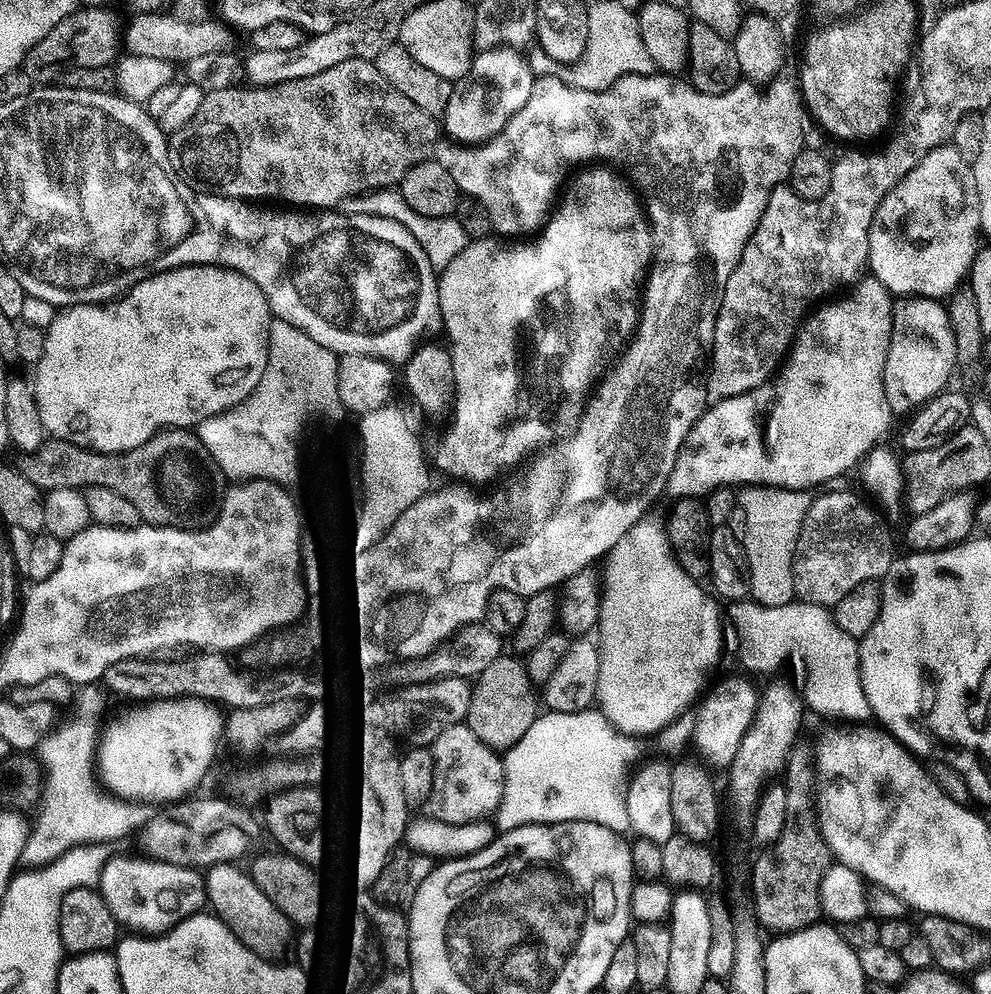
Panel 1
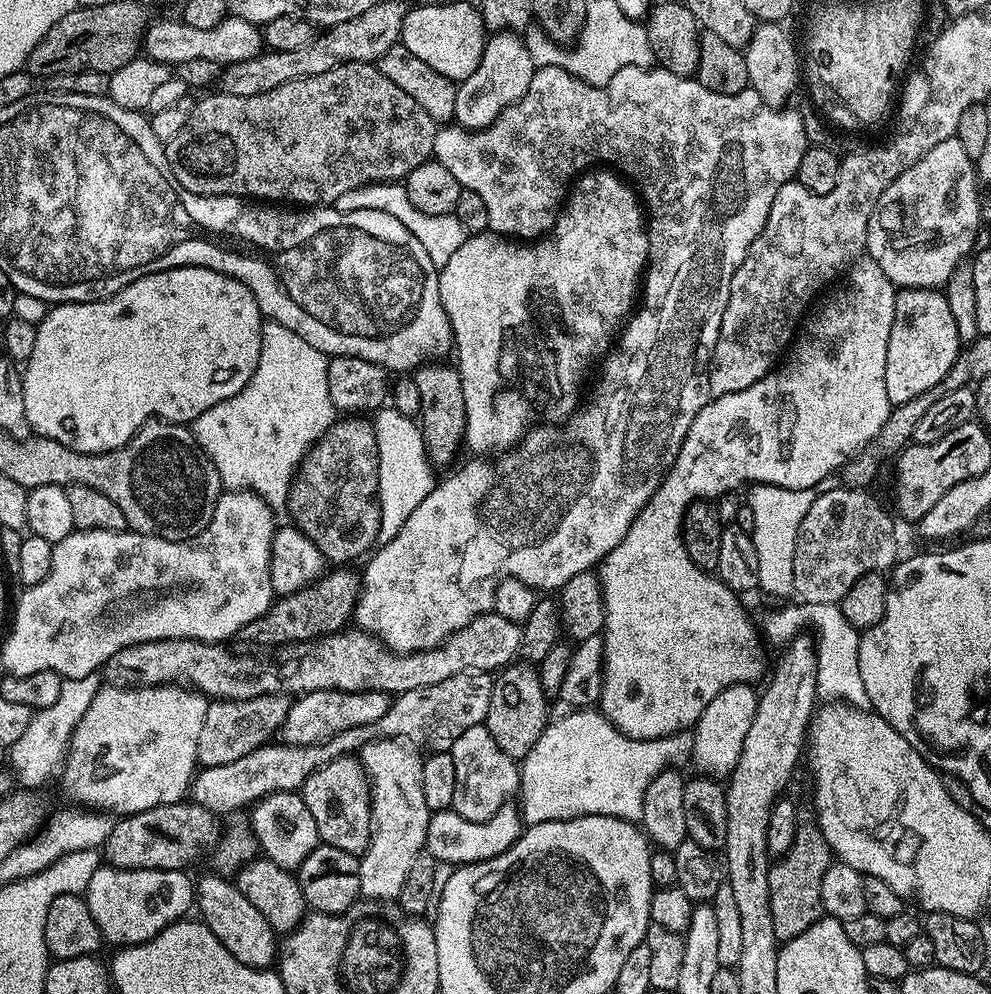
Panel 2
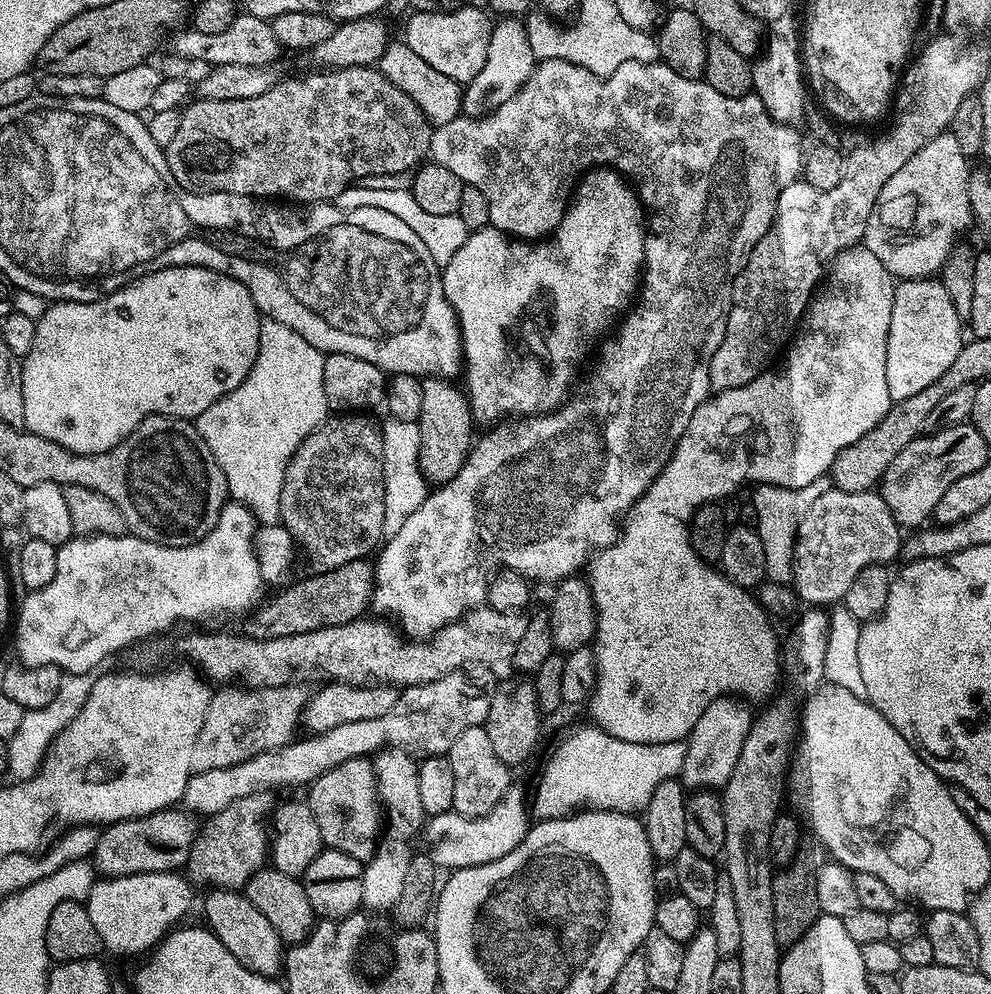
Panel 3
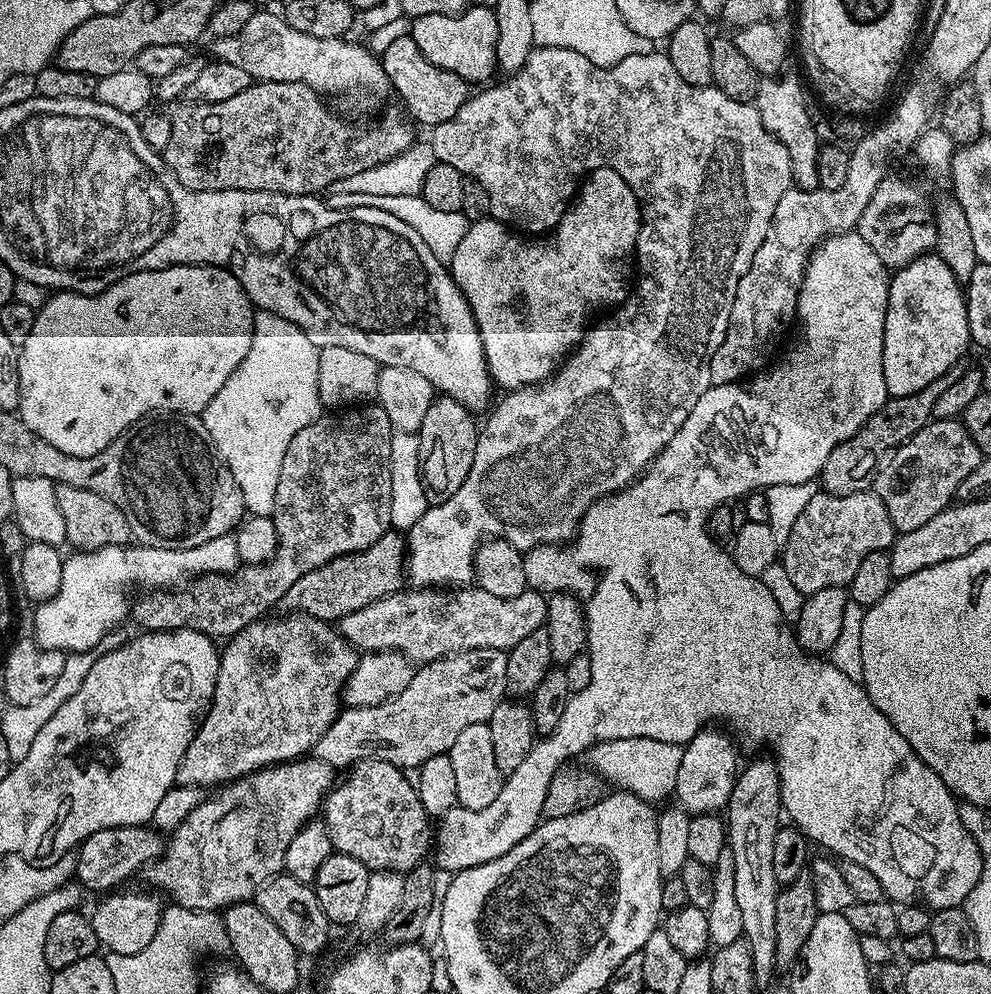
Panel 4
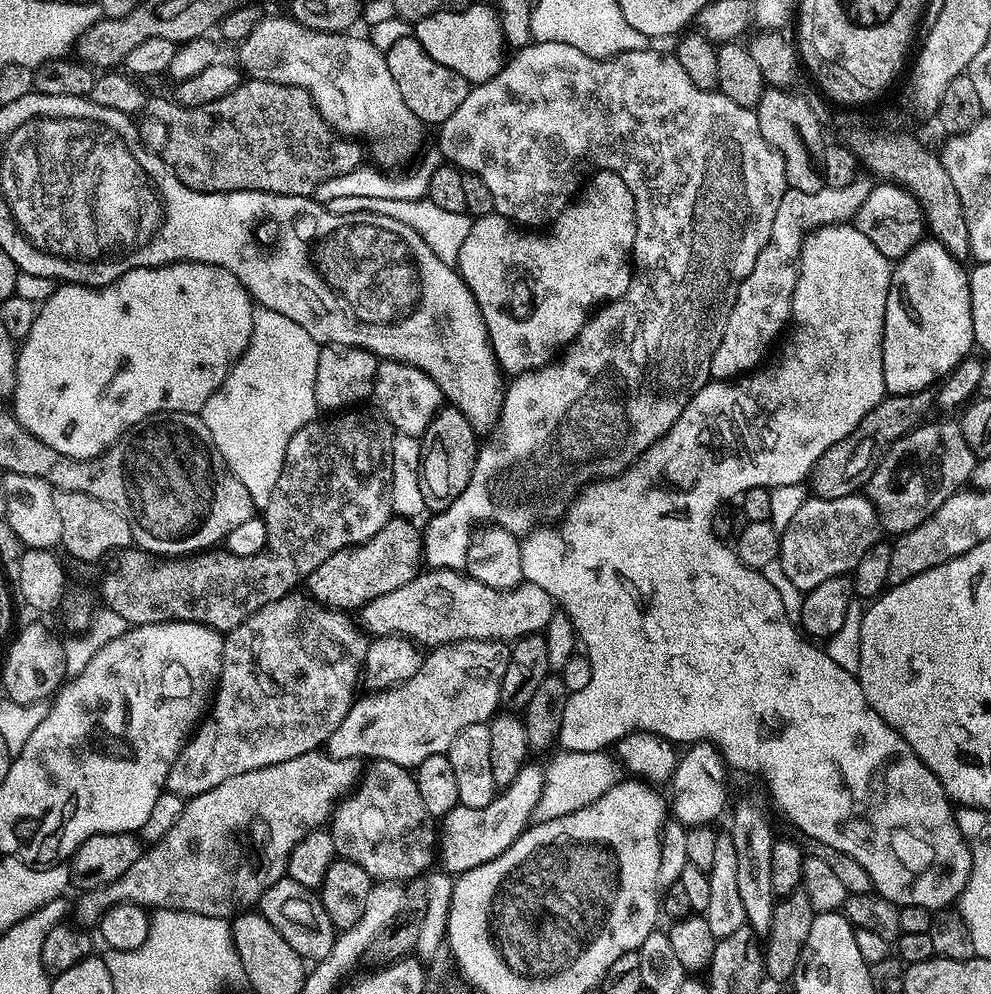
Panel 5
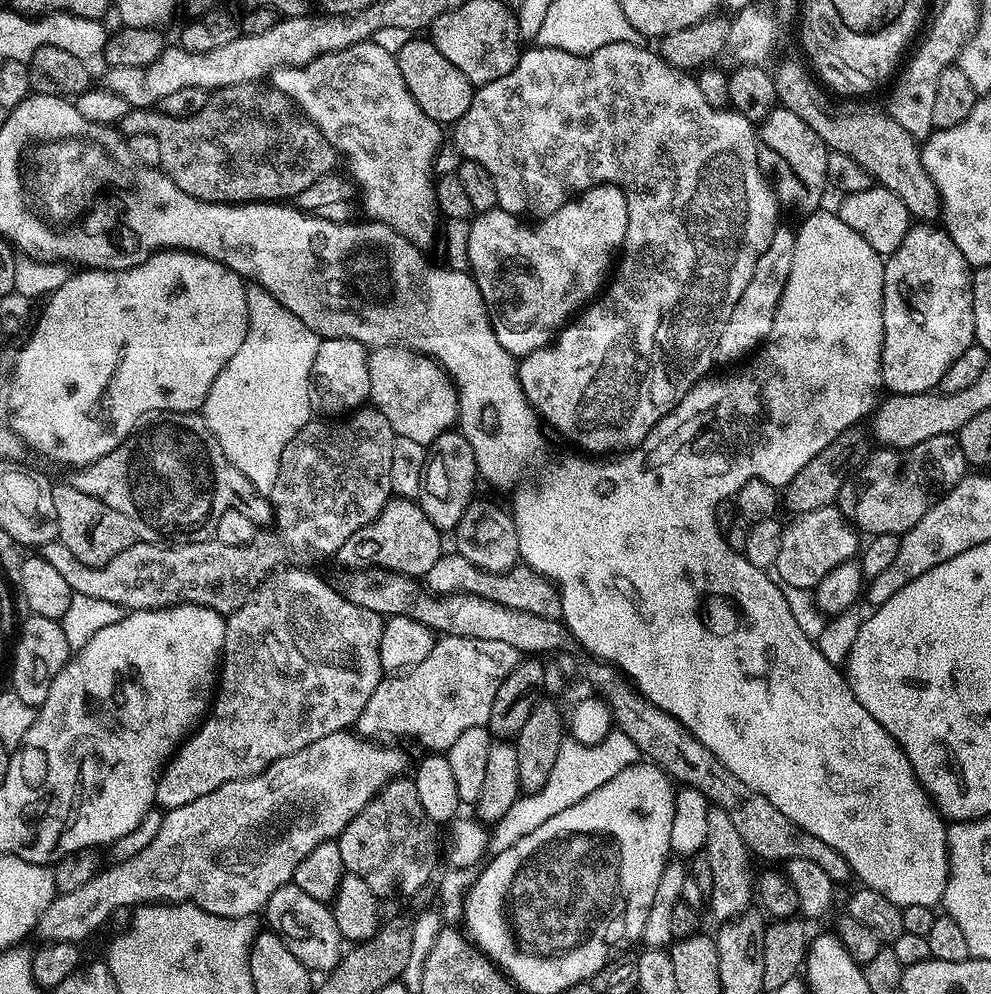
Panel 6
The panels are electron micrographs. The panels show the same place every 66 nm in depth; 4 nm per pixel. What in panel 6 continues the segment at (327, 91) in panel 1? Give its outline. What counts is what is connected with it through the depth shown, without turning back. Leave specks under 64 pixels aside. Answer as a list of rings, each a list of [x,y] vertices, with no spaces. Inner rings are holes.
[[[268,82],[217,88],[198,114],[182,118],[168,116],[156,108],[129,108],[118,127],[125,137],[154,134],[162,150],[159,167],[176,183],[178,190],[186,190],[186,194],[211,204],[291,201],[299,198],[306,186],[314,186],[318,178],[333,175],[335,168],[332,167],[338,161],[336,147],[318,130],[315,122],[304,115],[288,95]]]

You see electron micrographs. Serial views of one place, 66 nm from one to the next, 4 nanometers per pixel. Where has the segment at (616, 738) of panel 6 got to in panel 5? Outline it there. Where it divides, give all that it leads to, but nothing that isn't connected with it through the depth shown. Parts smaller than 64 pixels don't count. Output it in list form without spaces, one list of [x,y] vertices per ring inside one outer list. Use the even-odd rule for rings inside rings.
[[[557,751],[557,756],[543,769],[544,785],[542,794],[534,806],[531,819],[536,822],[550,822],[554,818],[562,818],[566,814],[574,814],[574,810],[582,810],[582,806],[590,806],[606,790],[610,790],[622,779],[622,764],[611,751],[603,752],[566,752]]]

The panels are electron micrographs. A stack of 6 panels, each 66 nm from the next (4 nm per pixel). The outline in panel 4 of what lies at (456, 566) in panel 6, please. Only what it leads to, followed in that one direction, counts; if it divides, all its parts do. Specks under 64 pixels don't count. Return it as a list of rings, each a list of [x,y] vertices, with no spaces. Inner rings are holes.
[[[464,586],[453,596],[439,596],[436,590],[401,590],[383,596],[378,602],[370,602],[370,606],[362,606],[362,610],[354,610],[354,614],[345,616],[339,621],[338,631],[353,648],[361,653],[367,652],[402,652],[409,660],[423,666],[441,656],[450,656],[453,652],[478,650],[502,650],[518,646],[526,634],[534,634],[534,630],[545,627],[548,618],[548,601],[545,593],[539,590],[527,590],[517,597],[500,598],[487,593],[479,586]]]

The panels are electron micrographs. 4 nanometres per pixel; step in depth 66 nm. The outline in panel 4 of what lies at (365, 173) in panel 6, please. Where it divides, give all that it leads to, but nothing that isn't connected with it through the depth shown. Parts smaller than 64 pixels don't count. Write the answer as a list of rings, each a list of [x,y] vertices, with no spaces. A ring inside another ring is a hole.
[[[264,10],[256,11],[233,36],[218,36],[211,42],[212,56],[222,62],[231,62],[246,70],[253,81],[302,82],[325,98],[333,96],[348,108],[362,112],[376,108],[387,96],[390,85],[386,70],[380,65],[379,55],[367,52],[360,44],[351,44],[348,38],[313,38],[294,30],[284,21],[283,15]]]

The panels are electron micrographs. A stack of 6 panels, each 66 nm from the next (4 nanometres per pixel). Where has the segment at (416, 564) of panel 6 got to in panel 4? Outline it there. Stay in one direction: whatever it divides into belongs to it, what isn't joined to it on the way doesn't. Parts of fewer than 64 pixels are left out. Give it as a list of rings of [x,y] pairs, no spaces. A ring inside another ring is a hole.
[[[389,530],[368,549],[334,558],[294,582],[282,601],[285,609],[313,616],[319,620],[339,622],[345,616],[378,602],[391,592],[401,591],[406,580],[406,540],[399,531]]]

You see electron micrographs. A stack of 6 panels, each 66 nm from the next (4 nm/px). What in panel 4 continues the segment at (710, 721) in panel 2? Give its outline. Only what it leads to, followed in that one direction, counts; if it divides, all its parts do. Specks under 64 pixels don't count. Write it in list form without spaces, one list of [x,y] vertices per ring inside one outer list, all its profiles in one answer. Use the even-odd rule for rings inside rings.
[[[712,726],[705,727],[689,744],[683,745],[682,766],[678,766],[674,796],[680,799],[677,800],[679,807],[692,816],[716,814],[727,809],[732,788],[736,785],[736,752],[731,742],[714,729]]]

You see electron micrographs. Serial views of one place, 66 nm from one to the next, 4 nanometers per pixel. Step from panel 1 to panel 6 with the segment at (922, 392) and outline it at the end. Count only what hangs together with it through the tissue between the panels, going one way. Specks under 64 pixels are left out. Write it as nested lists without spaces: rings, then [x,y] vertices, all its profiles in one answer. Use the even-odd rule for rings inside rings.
[[[916,222],[909,227],[902,246],[884,260],[884,345],[880,359],[880,378],[889,393],[909,396],[933,391],[942,374],[950,370],[954,358],[974,343],[972,272],[967,258],[954,246],[943,227],[932,222]]]

